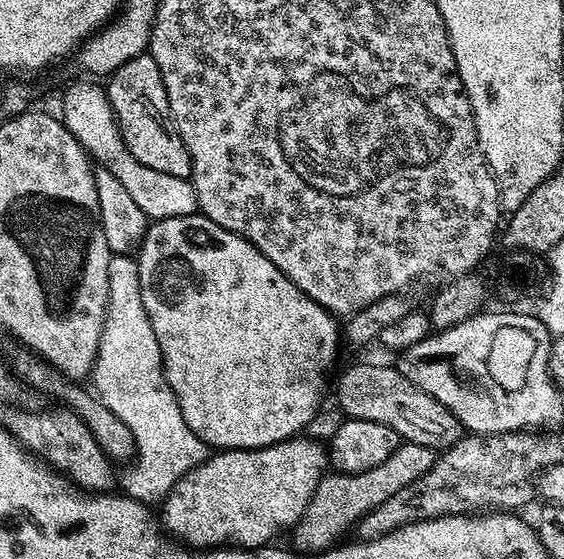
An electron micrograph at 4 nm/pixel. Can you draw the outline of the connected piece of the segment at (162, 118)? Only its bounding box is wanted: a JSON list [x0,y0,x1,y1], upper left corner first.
[107,53,191,178]

